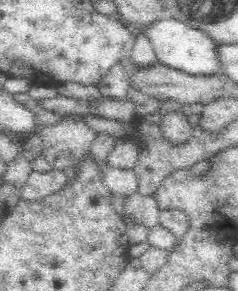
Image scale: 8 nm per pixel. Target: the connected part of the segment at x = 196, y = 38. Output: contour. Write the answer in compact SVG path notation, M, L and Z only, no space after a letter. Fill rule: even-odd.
M169 16L151 23L145 28L145 36L151 42L159 63L191 75L211 75L219 69L215 58L215 43L205 32L177 21Z

